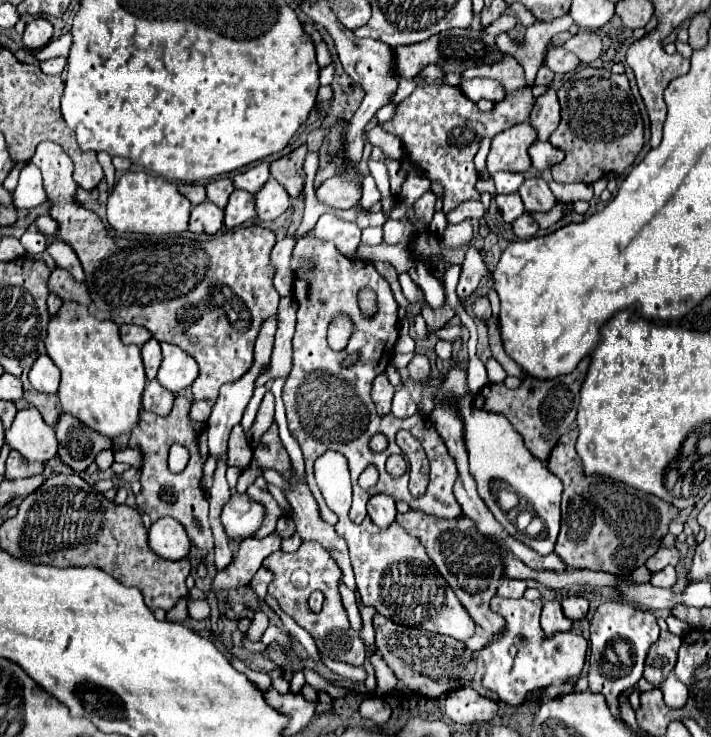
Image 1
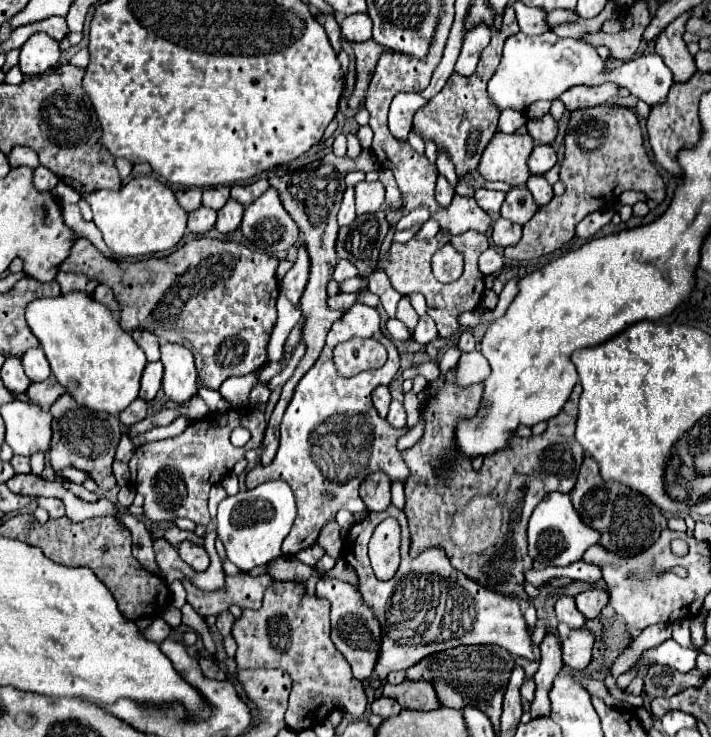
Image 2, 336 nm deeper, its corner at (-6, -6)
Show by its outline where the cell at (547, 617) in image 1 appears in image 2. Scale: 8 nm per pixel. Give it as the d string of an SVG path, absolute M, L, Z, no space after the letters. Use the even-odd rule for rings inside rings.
M560 597L556 601L556 617L560 623L566 623L572 629L580 629L584 625L584 617L580 615L580 611L576 609L574 597Z

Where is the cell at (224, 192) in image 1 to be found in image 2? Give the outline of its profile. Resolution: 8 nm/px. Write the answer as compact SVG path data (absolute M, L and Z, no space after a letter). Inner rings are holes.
M222 185L222 187L214 187L214 189L204 189L202 193L202 205L214 209L214 211L220 211L226 201L230 199L230 187L228 185Z

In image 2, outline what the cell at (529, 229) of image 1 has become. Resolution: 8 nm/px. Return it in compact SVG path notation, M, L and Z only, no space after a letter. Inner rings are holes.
M498 217L494 223L492 223L492 243L496 247L508 247L508 245L514 245L518 243L522 237L522 227L516 225L516 223L510 223L502 217Z

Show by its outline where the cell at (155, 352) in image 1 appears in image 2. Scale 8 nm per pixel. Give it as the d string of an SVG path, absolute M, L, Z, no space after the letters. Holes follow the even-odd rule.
M160 361L156 363L148 363L146 369L144 369L144 375L142 375L142 387L140 387L140 399L144 401L152 401L162 385L162 373L164 373L164 367Z

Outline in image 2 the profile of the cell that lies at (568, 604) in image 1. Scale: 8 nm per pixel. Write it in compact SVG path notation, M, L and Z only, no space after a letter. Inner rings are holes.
M588 589L576 595L576 607L586 619L598 617L606 603L608 603L608 593L604 589Z

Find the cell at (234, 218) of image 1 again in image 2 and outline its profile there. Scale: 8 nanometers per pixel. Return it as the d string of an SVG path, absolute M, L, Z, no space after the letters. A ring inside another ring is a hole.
M228 199L228 203L218 211L218 219L216 219L216 229L220 233L230 233L234 229L240 227L240 221L242 221L242 205L234 199Z

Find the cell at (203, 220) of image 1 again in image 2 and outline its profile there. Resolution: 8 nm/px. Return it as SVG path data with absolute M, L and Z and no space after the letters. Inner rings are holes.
M198 207L196 211L188 213L188 229L194 235L204 235L208 233L216 223L216 211L208 207Z

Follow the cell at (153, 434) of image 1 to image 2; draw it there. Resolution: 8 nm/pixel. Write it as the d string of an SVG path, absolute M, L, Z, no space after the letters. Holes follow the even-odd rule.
M232 407L224 413L210 413L200 421L188 423L186 431L178 437L140 445L130 459L130 483L136 493L144 495L144 517L154 523L186 517L196 525L208 525L210 515L206 501L210 487L220 483L232 471L234 463L244 457L246 451L230 443L230 433L240 423L244 423L252 431L252 439L246 449L256 449L262 443L266 421L262 411L250 407Z

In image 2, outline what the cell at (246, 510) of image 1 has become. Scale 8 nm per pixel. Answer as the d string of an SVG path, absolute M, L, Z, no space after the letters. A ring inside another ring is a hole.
M268 481L258 485L256 489L248 489L248 491L240 491L234 497L226 497L220 505L218 505L218 539L224 543L226 549L226 557L242 571L248 573L250 569L258 567L258 565L266 565L274 559L278 559L282 555L282 541L284 537L290 533L290 527L294 523L296 517L296 503L294 503L294 495L290 491L290 487L282 481Z

